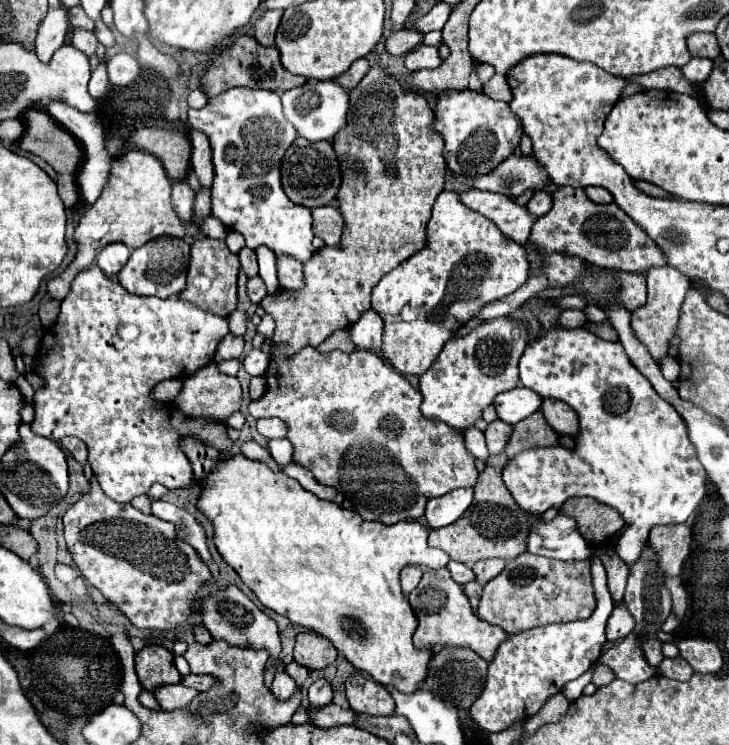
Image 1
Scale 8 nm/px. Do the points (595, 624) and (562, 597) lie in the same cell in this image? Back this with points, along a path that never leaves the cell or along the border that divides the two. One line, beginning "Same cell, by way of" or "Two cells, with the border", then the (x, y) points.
Two cells, with the border (510, 635), (520, 634), (522, 631), (546, 626), (547, 624), (567, 623), (589, 618), (596, 608), (596, 595), (594, 595), (592, 585), (589, 559)

